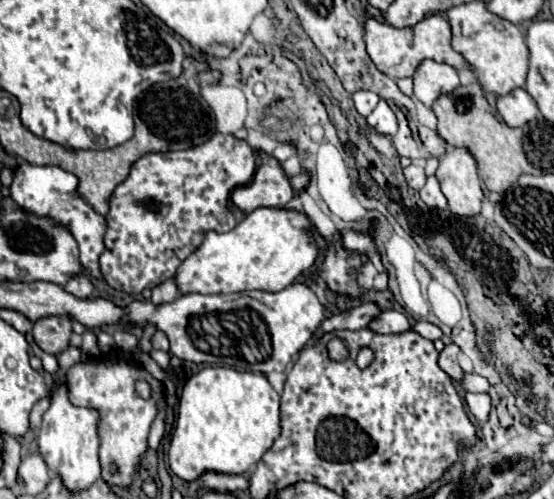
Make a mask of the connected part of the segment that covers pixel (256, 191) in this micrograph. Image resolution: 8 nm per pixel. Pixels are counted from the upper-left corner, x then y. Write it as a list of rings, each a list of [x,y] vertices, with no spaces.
[[[264,161],[254,179],[248,185],[240,185],[232,191],[232,203],[244,213],[256,207],[286,207],[294,191],[276,161]]]

